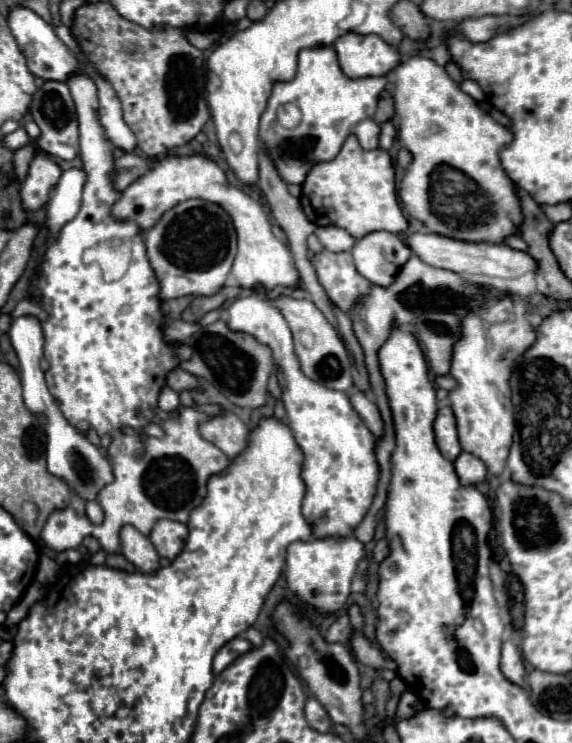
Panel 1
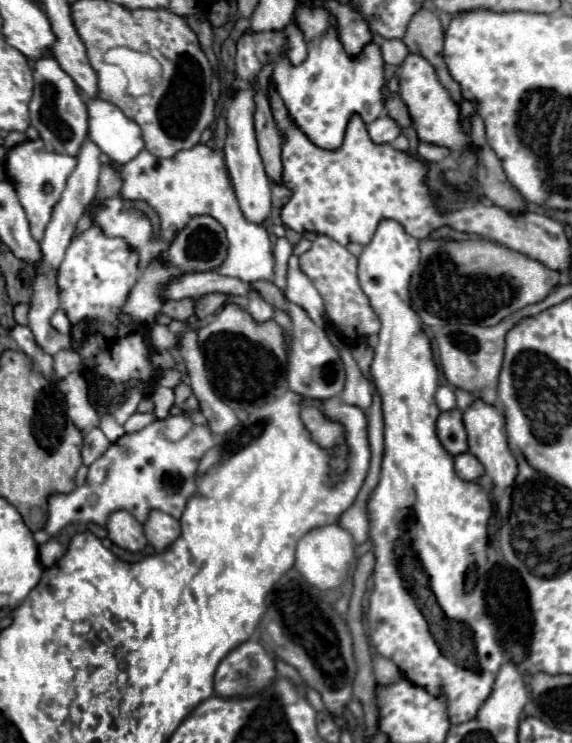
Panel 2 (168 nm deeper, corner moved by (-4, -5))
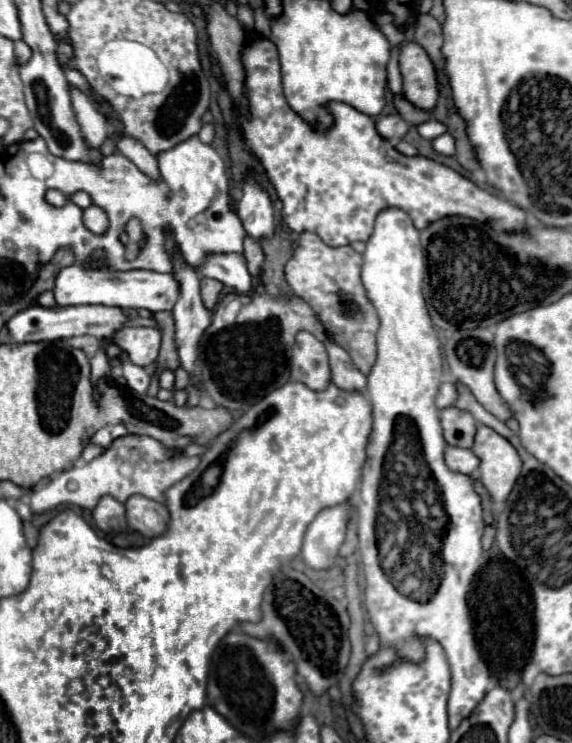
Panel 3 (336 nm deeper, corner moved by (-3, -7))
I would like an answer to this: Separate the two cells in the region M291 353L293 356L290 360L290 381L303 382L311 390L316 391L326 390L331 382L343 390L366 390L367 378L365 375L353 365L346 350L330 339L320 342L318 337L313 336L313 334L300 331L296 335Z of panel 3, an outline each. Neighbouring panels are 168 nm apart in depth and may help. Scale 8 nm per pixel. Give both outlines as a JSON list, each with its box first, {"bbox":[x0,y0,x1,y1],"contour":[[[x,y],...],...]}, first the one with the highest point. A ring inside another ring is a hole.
[{"bbox":[290,331,332,390],"contour":[[[300,331],[291,353],[290,381],[303,382],[311,390],[326,390],[332,380],[324,342],[309,332]]]},{"bbox":[324,339,367,391],"contour":[[[330,339],[324,342],[324,346],[328,354],[333,384],[343,390],[365,391],[367,378],[353,365],[353,361],[351,361],[346,350]]]}]

